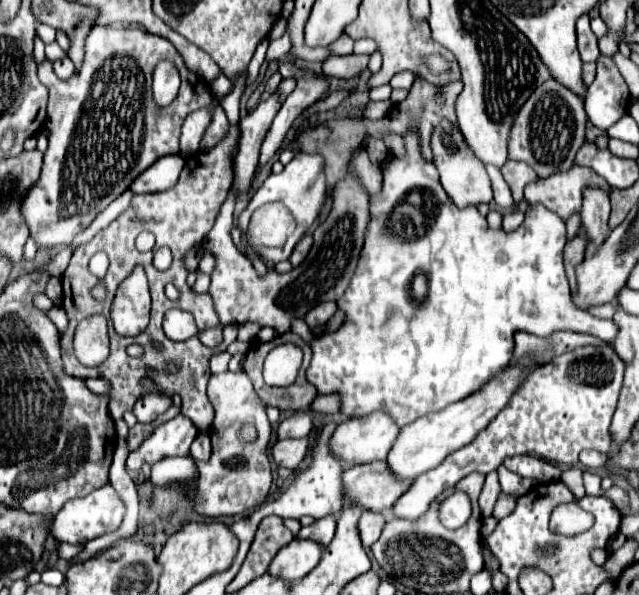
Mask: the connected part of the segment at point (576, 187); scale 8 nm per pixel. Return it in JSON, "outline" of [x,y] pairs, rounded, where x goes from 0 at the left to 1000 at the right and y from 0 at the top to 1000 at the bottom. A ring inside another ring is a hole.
{"outline":[[[895,281],[892,287],[867,291],[854,301],[829,308],[820,321],[820,331],[826,341],[848,341],[886,371],[898,355],[908,355],[911,318],[917,311],[936,311],[948,321],[958,318],[936,291],[923,287],[920,281]]]}

